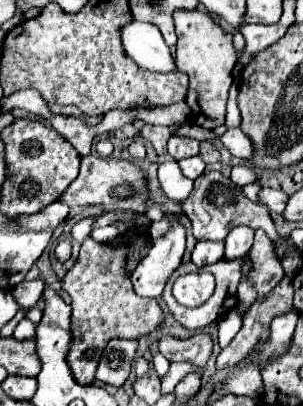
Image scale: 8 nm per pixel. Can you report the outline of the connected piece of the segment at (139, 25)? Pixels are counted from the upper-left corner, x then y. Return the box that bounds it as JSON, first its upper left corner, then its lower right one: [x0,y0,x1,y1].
[121,22,175,72]

